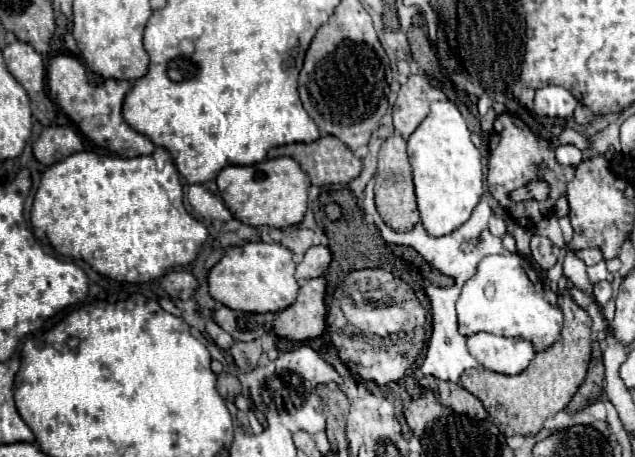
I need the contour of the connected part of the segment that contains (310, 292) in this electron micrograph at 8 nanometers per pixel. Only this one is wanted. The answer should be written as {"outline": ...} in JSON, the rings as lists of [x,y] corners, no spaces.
{"outline":[[[324,277],[304,281],[296,303],[276,315],[274,333],[294,341],[308,341],[320,337],[326,329],[324,295],[326,295]]]}

